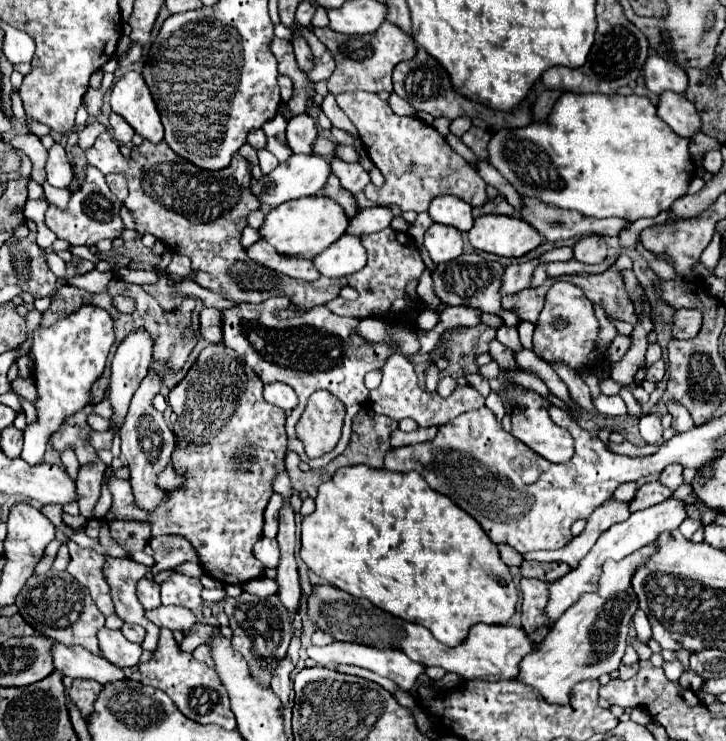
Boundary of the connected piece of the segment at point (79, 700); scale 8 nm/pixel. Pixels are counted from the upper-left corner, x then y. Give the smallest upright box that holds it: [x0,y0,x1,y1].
[69,680,101,720]

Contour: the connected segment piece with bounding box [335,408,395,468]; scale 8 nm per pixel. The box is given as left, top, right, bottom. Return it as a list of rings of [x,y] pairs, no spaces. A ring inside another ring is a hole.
[[[365,408],[361,410],[355,420],[353,420],[353,436],[349,446],[345,448],[345,454],[341,454],[335,462],[337,466],[353,466],[353,464],[365,464],[369,468],[383,468],[383,456],[389,450],[389,434],[391,434],[391,424],[395,424],[395,420],[391,420],[389,416],[377,416],[373,414],[373,410]]]

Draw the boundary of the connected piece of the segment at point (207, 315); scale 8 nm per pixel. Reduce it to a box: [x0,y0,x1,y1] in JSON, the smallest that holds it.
[201,308,223,344]

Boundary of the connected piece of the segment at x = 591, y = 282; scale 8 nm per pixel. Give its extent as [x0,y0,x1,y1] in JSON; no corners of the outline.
[561,270,639,324]

